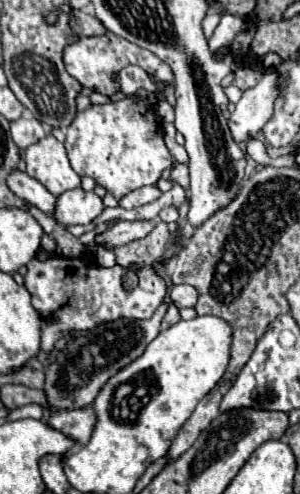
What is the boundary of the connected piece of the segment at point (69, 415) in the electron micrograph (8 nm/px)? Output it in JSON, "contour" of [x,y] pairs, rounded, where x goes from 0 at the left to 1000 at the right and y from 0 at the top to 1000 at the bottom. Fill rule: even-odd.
{"contour":[[[310,816],[270,828],[177,828],[163,836],[163,860],[257,889],[270,905],[297,897],[297,885],[317,868],[317,852],[323,844],[310,836]]]}

